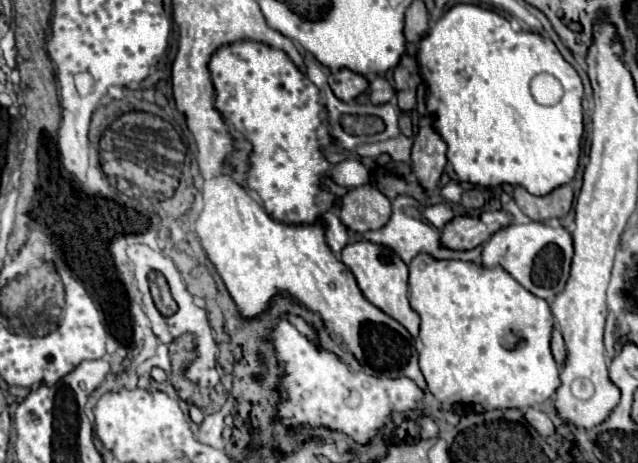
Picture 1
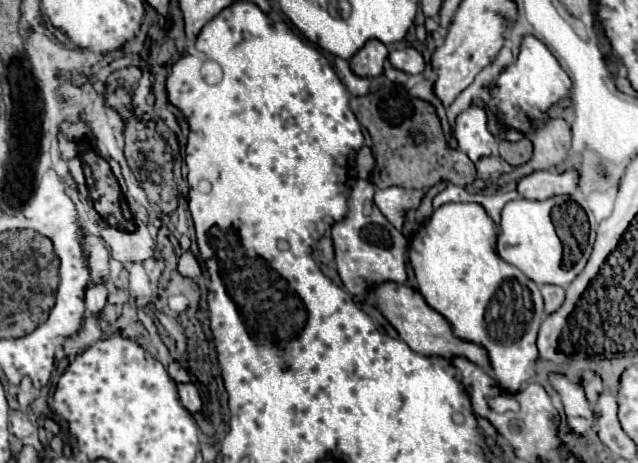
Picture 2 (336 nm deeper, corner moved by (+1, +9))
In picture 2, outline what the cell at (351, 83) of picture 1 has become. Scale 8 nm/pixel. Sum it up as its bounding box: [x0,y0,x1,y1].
[351,42,387,78]

